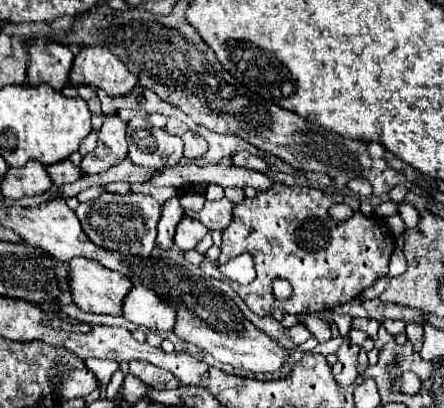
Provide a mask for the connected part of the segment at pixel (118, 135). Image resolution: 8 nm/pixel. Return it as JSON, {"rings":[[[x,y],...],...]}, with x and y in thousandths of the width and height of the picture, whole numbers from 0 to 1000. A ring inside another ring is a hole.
{"rings":[[[234,284],[234,304],[221,328],[221,358],[212,373],[185,387],[180,412],[189,426],[225,426],[288,382],[284,299],[266,284]]]}

